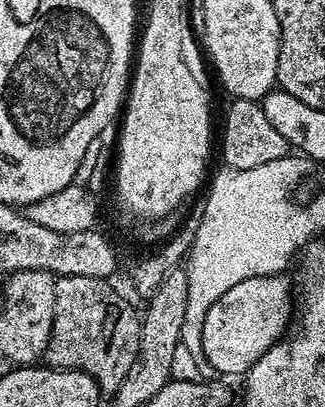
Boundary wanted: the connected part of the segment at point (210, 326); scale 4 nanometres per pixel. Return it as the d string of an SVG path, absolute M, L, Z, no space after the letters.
M281 275L257 276L232 286L208 310L202 327L206 364L223 377L245 374L262 355L283 339L286 319L290 316L290 284Z

